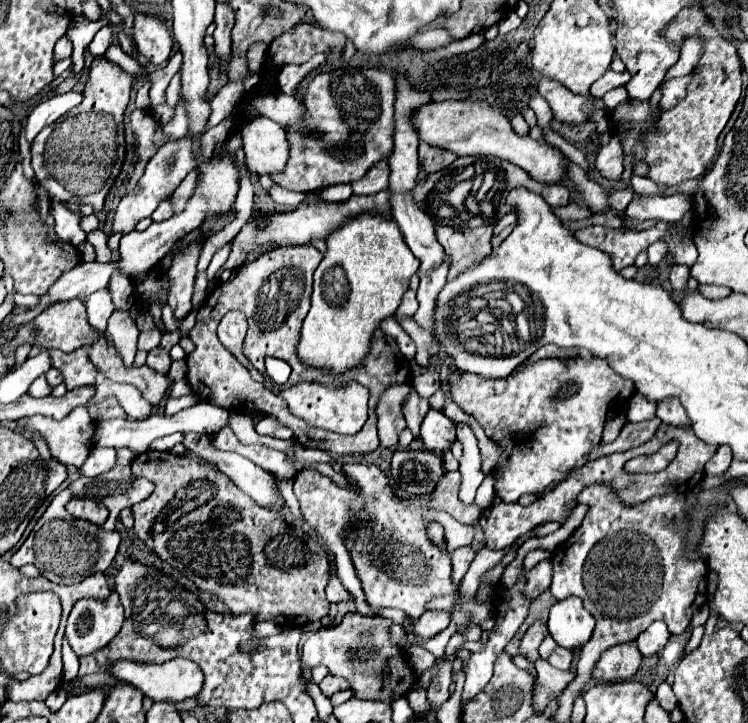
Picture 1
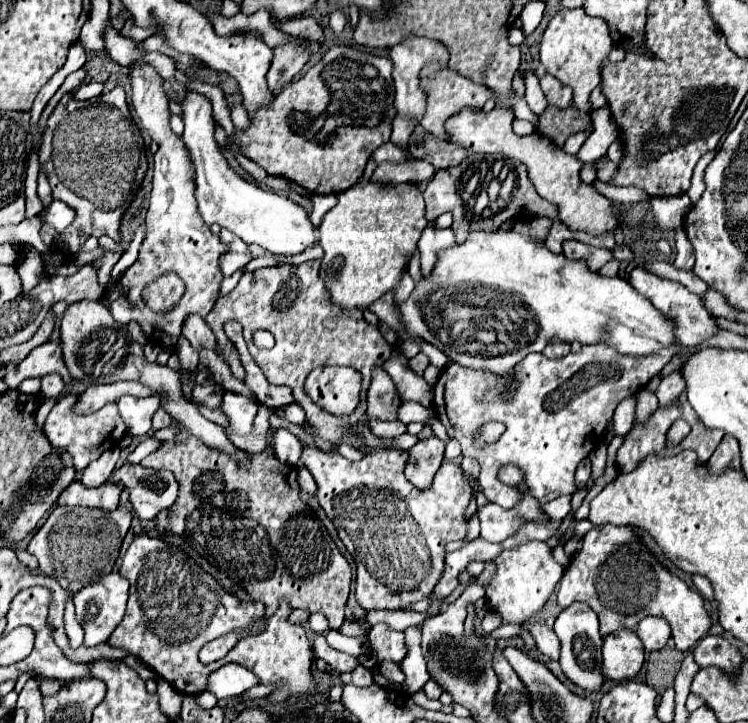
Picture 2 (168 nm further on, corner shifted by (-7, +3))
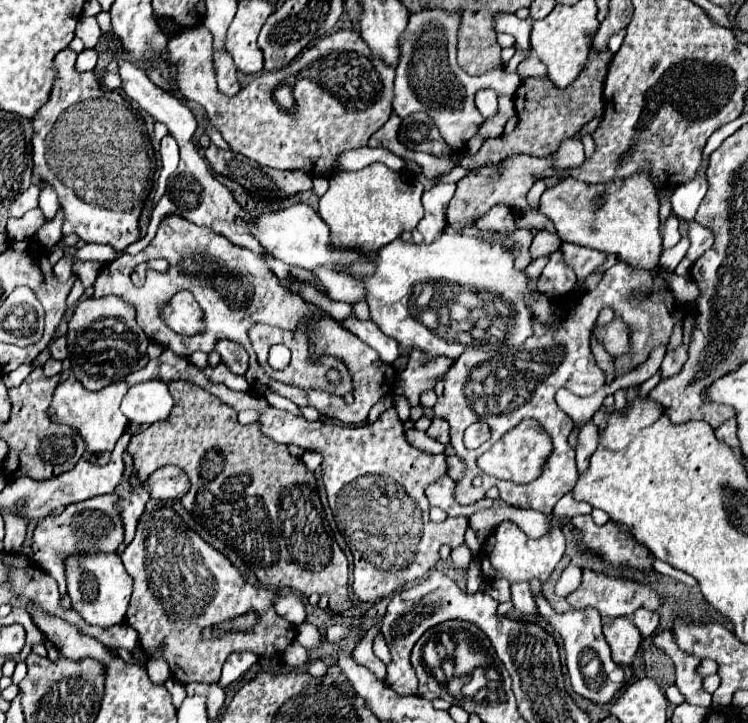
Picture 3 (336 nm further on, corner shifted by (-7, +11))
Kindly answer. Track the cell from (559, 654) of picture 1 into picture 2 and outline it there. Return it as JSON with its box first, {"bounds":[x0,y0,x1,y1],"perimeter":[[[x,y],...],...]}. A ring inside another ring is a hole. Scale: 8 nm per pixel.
{"bounds":[527,623,559,661],"perimeter":[[[531,623],[531,625],[527,625],[527,631],[535,639],[537,649],[543,655],[551,657],[553,661],[559,659],[559,641],[557,641],[557,635],[553,633],[553,629],[549,629],[545,623]]]}

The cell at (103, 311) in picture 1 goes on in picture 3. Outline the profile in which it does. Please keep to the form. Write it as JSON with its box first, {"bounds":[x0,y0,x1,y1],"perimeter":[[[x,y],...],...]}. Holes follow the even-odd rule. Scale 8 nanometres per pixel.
{"bounds":[149,133,179,215],"perimeter":[[[167,133],[167,135],[161,139],[161,159],[163,159],[163,169],[161,169],[161,175],[159,175],[159,181],[157,181],[153,199],[151,199],[149,215],[151,215],[151,209],[155,207],[157,199],[161,199],[161,195],[165,193],[165,189],[167,189],[167,179],[169,179],[169,175],[177,169],[177,163],[179,163],[179,145],[177,145],[177,141],[175,141],[175,137],[173,137],[171,133]]]}

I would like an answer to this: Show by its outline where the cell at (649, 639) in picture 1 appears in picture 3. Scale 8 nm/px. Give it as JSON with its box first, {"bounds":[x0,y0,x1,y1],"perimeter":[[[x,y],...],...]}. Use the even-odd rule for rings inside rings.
{"bounds":[633,609,659,639],"perimeter":[[[637,609],[633,613],[633,621],[635,621],[637,629],[641,631],[643,639],[653,637],[657,633],[657,625],[659,625],[659,615],[657,613],[647,611],[647,609]]]}

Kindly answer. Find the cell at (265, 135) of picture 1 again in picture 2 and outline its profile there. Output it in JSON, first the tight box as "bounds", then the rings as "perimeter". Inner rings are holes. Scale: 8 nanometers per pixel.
{"bounds":[231,103,249,129],"perimeter":[[[237,103],[237,105],[231,105],[231,119],[233,119],[233,125],[239,127],[239,129],[245,129],[249,125],[249,115],[247,115],[247,109]]]}

